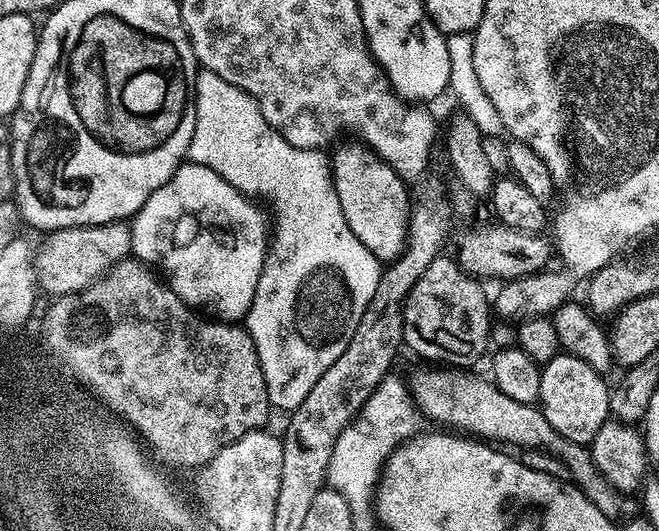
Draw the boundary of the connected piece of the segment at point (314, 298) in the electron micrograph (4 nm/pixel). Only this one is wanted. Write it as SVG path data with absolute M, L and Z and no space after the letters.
M207 70L197 71L196 74L196 125L194 138L190 138L187 159L214 170L214 174L230 182L230 186L245 196L257 201L265 200L272 207L268 255L264 257L258 290L254 290L254 302L246 317L246 327L254 338L262 374L270 378L268 394L280 396L280 384L276 384L276 380L282 378L282 374L278 376L276 370L284 368L298 372L298 368L306 362L314 366L312 370L316 370L328 362L330 366L338 362L334 356L346 350L346 338L340 340L336 336L344 336L344 332L348 336L358 330L358 322L362 322L362 314L366 306L370 306L374 290L378 290L381 261L370 254L358 238L354 238L354 230L350 230L346 214L342 214L342 202L338 202L329 153L318 148L299 148L286 142L286 138L282 138L282 134L278 134L278 130L262 118L262 110L250 94Z

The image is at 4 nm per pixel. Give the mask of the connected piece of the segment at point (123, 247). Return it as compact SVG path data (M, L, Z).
M122 222L114 224L96 224L90 227L60 228L47 233L45 240L39 245L43 251L40 256L43 282L48 288L56 291L56 260L58 270L72 270L72 288L84 284L102 264L110 264L114 258L119 258L131 251L131 229Z

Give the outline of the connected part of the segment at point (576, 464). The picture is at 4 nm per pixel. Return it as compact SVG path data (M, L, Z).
M452 366L428 367L432 368L418 369L410 379L412 399L423 415L425 412L430 419L440 423L437 425L471 434L484 442L495 442L500 446L517 444L520 448L545 448L550 455L557 456L564 463L571 483L581 488L594 506L606 513L616 514L620 508L621 493L599 472L591 451L585 445L570 442L570 438L562 438L562 434L558 434L558 430L546 422L544 413L536 404L523 404L514 402L514 398L506 398L506 394L502 394L502 390L498 390L491 379L484 377L483 380L472 373L475 371L457 370Z

